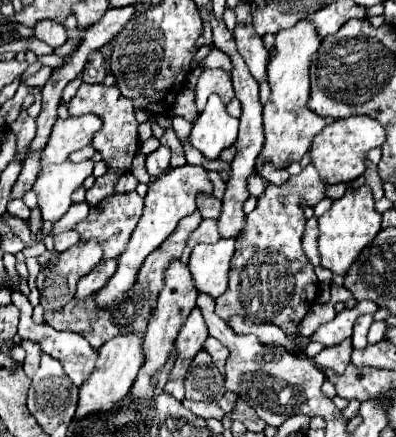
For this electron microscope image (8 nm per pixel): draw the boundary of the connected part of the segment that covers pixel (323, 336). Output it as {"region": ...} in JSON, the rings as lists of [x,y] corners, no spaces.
{"region":[[[362,300],[354,308],[346,308],[340,314],[336,314],[336,318],[332,322],[322,324],[316,330],[316,334],[312,336],[312,340],[322,342],[324,346],[336,346],[342,340],[346,340],[346,338],[352,336],[352,326],[354,326],[354,322],[356,322],[358,316],[368,314],[368,312],[376,312],[376,310],[378,310],[378,306],[374,306],[374,302]]]}

